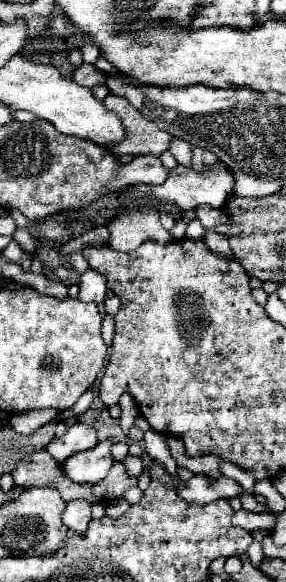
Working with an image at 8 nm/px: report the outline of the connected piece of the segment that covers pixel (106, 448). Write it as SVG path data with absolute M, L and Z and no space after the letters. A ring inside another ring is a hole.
M112 439L100 441L94 449L74 453L74 457L68 457L64 463L66 475L76 483L96 483L102 481L110 467L114 465L112 459Z

